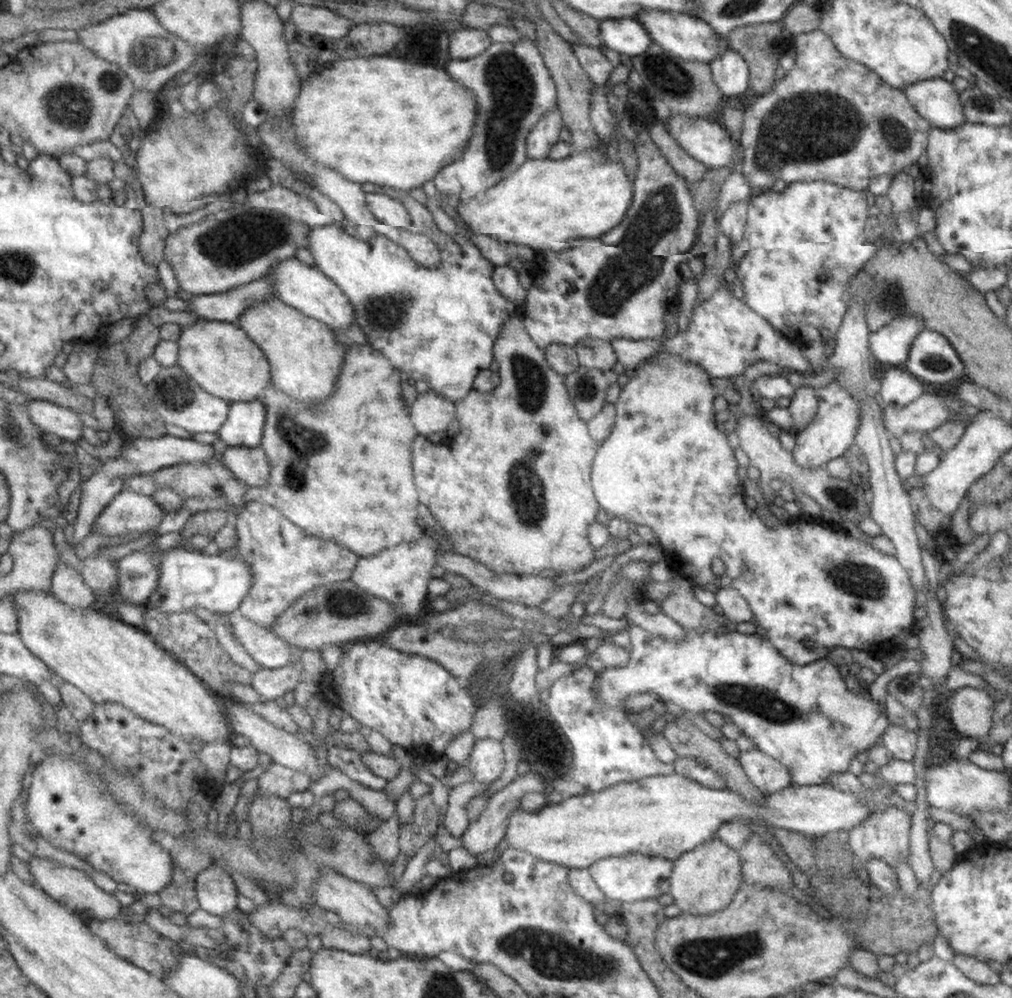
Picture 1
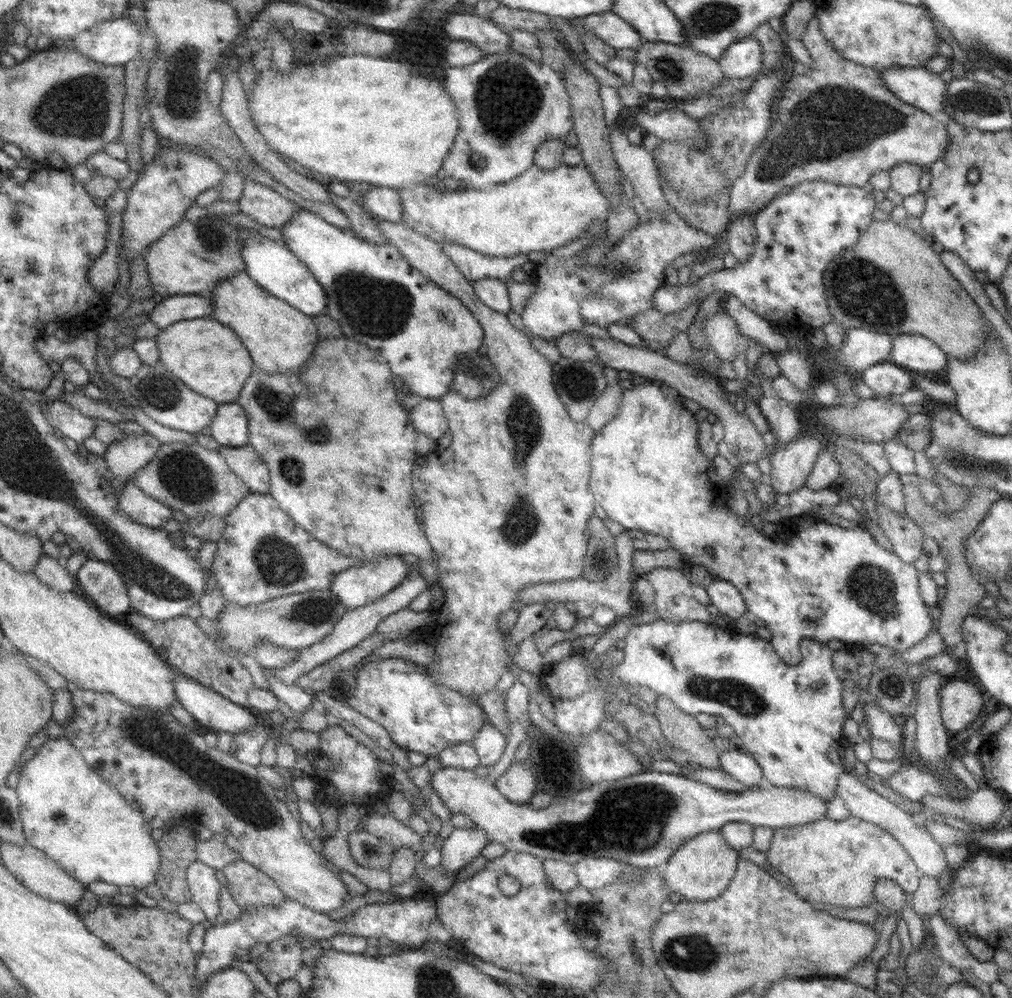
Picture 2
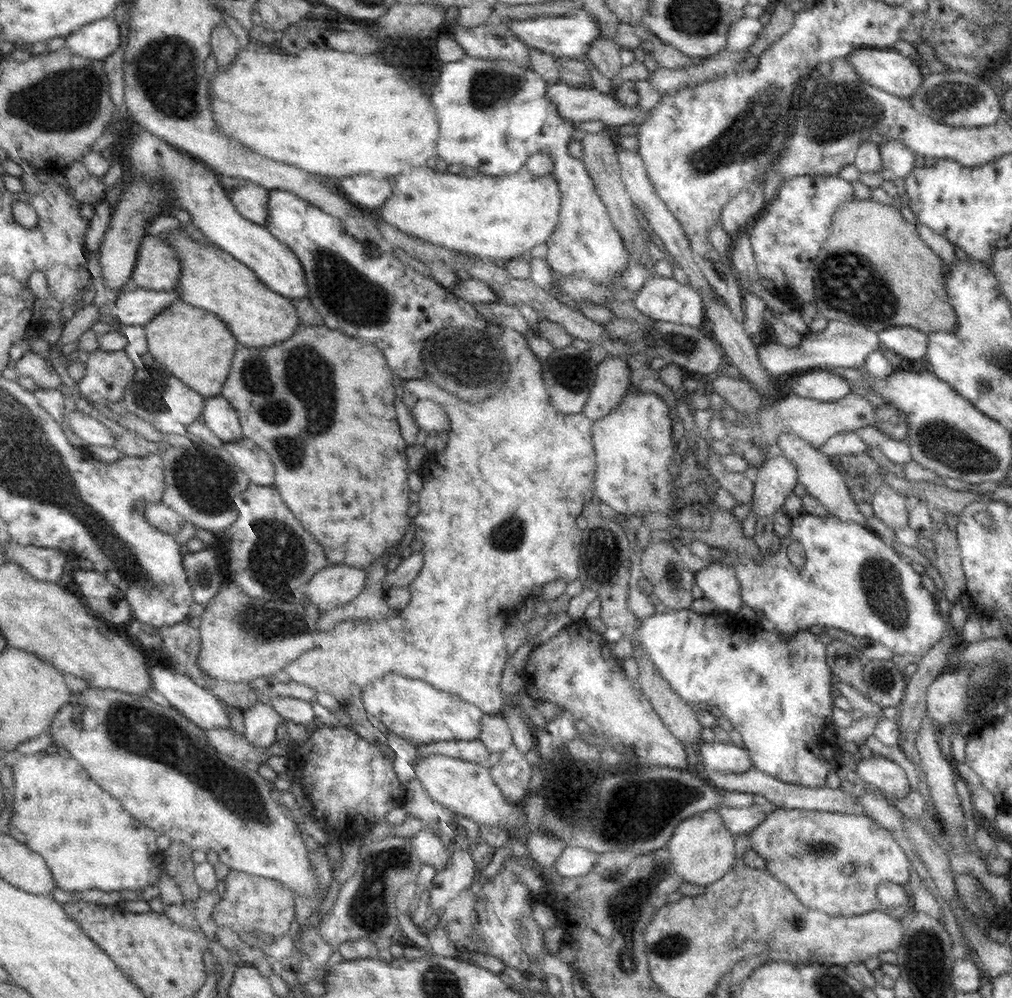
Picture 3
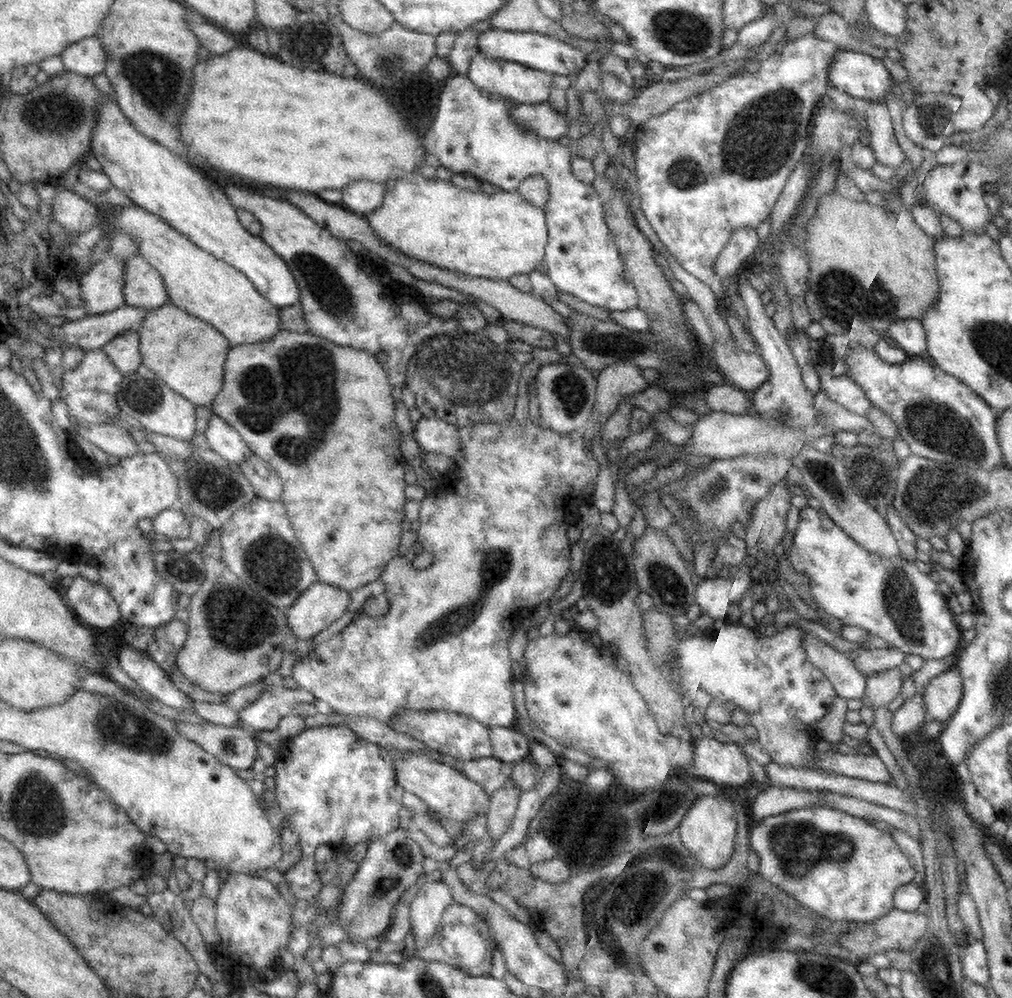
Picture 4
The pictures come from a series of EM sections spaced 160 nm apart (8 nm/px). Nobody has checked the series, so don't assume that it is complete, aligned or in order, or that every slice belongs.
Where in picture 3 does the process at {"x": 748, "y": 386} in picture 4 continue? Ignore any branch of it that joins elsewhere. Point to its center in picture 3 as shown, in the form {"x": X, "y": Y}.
{"x": 842, "y": 345}

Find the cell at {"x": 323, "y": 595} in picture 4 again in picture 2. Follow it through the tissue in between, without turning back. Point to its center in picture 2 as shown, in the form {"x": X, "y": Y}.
{"x": 354, "y": 587}

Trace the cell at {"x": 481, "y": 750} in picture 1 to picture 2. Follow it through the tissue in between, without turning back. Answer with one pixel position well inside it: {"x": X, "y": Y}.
{"x": 489, "y": 744}

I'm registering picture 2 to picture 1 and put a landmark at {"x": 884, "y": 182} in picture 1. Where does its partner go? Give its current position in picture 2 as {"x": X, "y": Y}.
{"x": 892, "y": 182}

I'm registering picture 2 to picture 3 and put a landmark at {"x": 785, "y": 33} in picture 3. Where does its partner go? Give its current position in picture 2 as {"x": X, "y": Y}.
{"x": 789, "y": 40}

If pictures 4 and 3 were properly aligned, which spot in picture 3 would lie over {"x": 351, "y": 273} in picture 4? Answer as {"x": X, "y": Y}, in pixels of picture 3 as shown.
{"x": 351, "y": 258}

